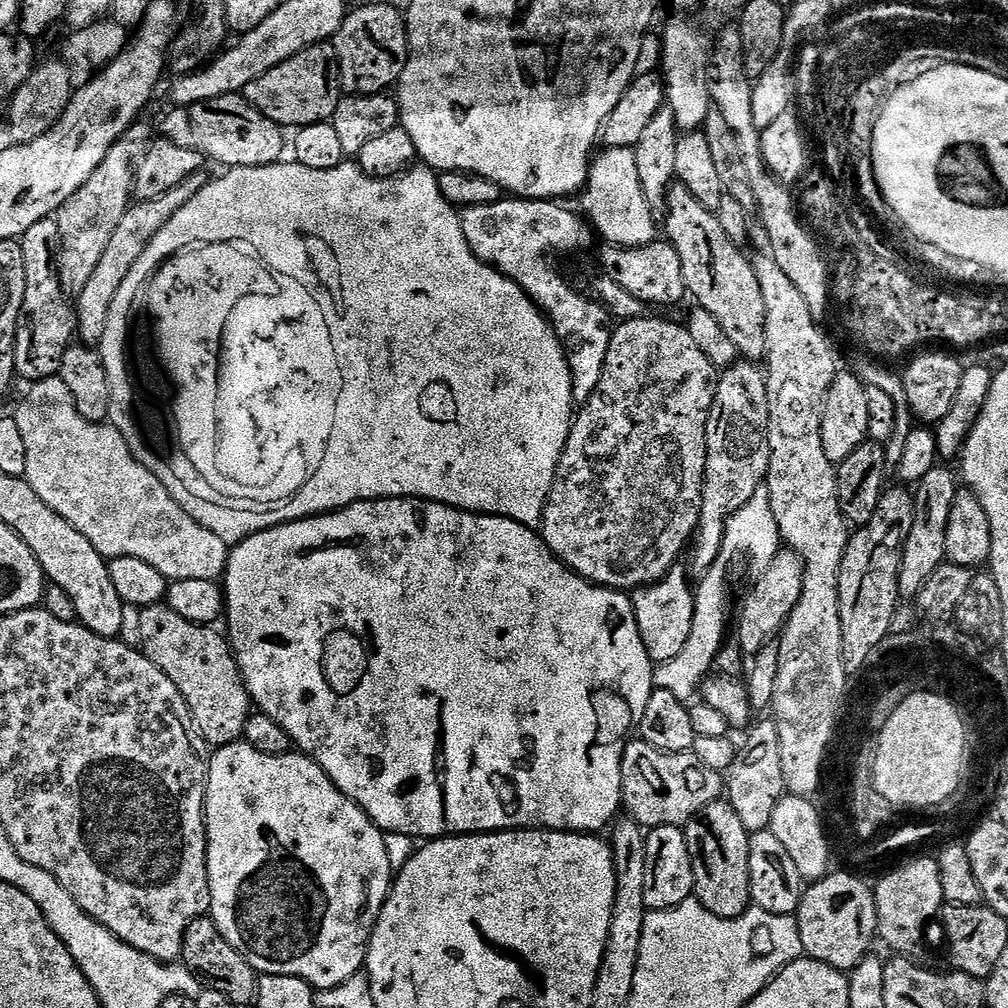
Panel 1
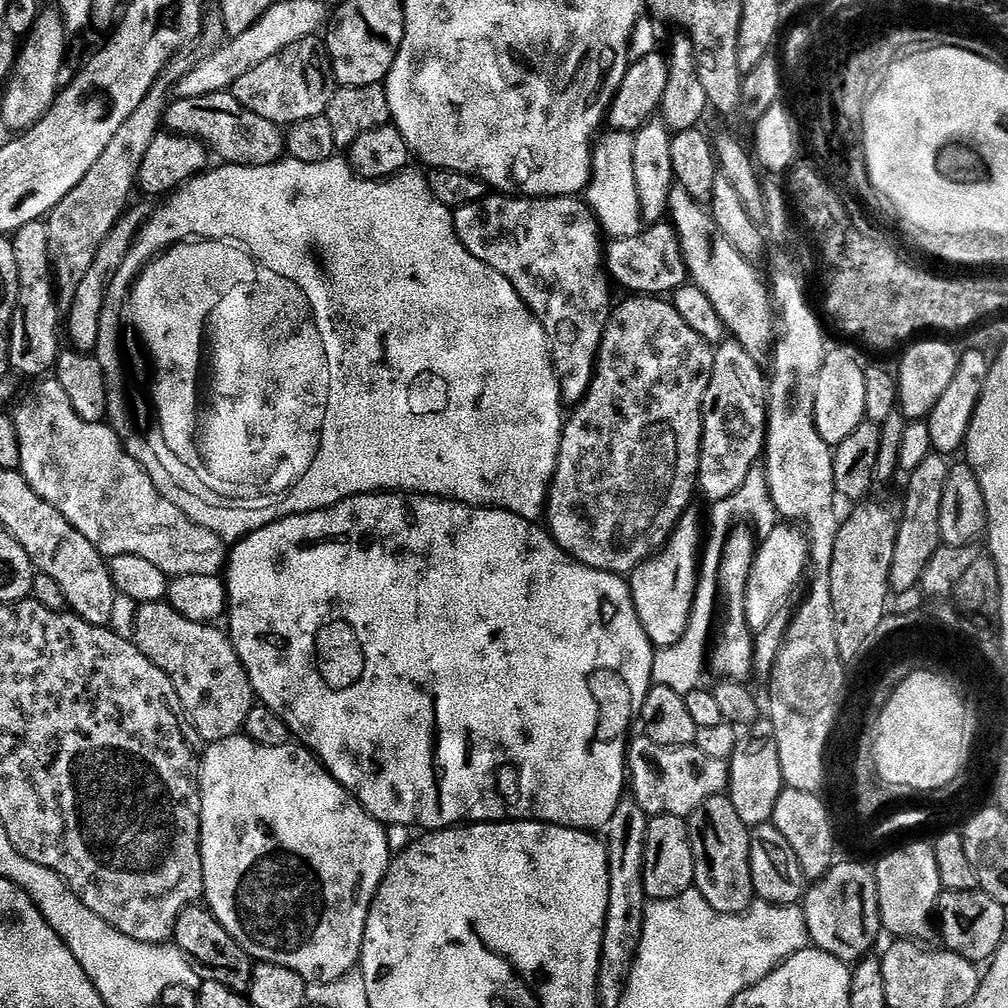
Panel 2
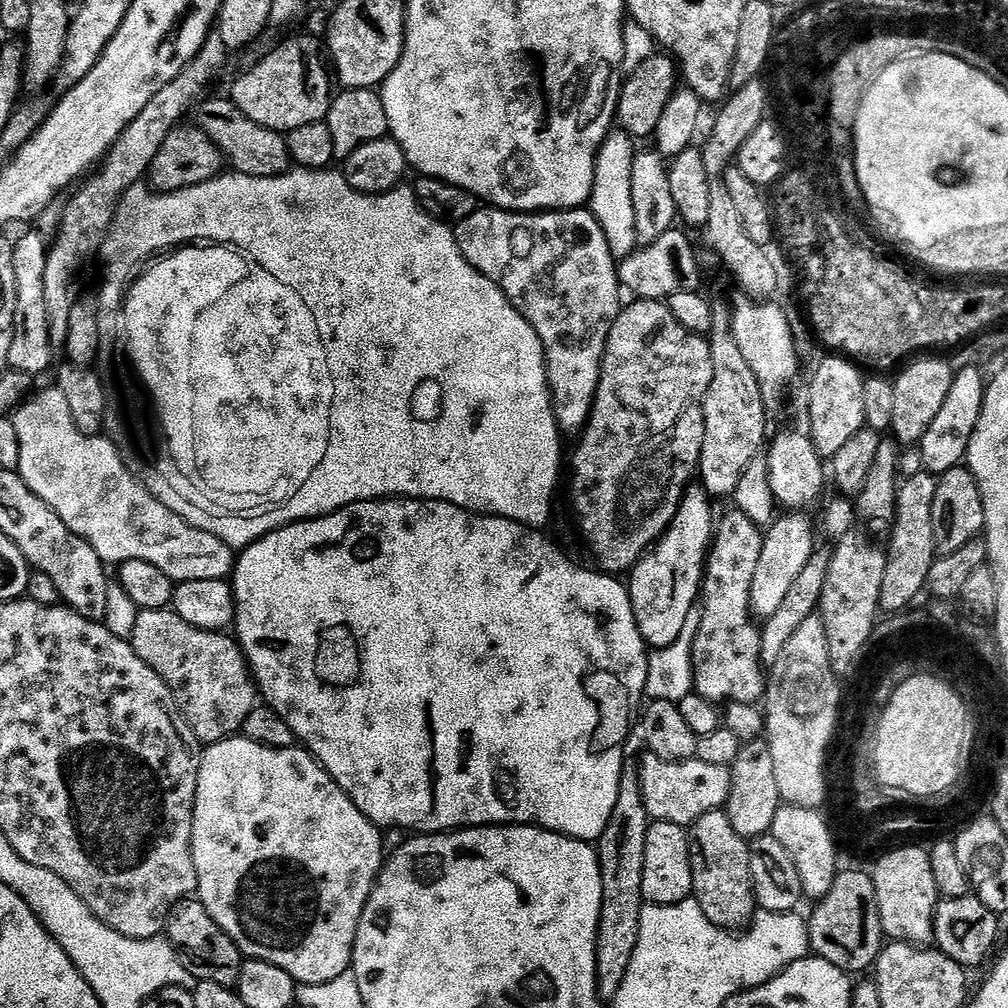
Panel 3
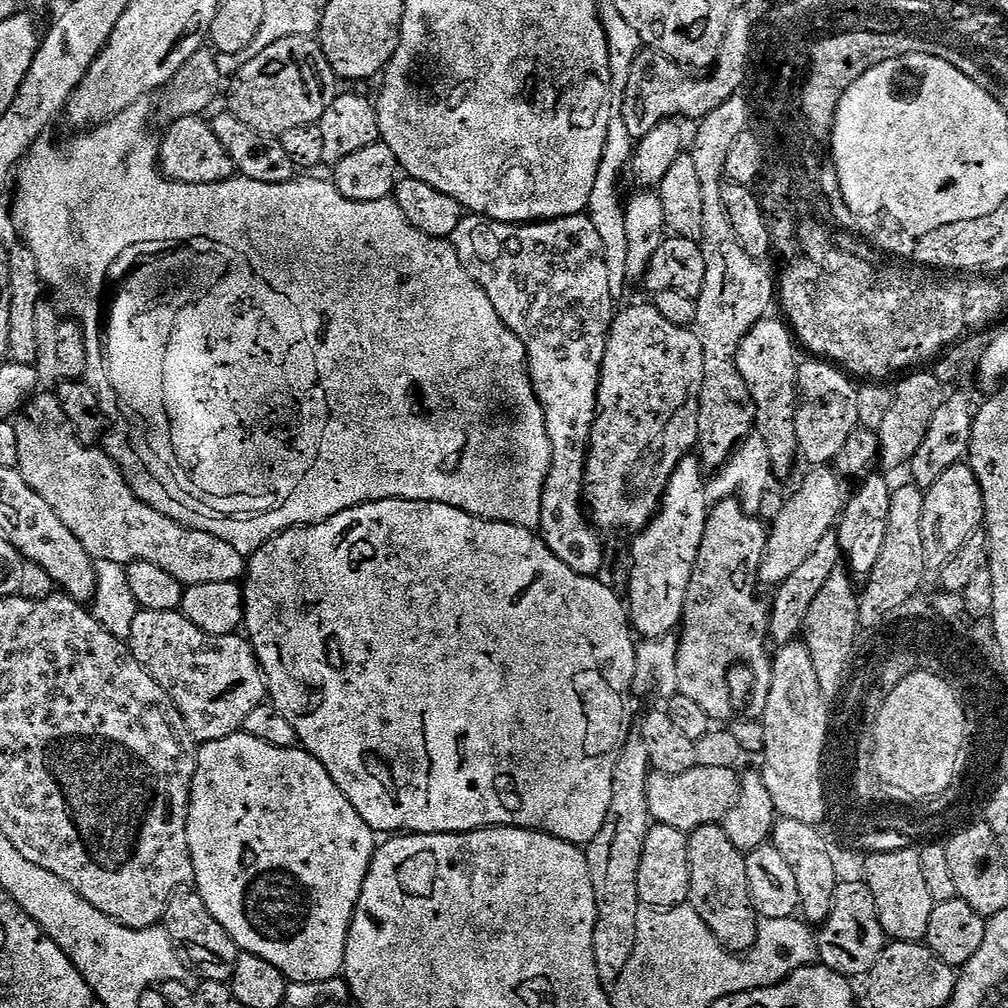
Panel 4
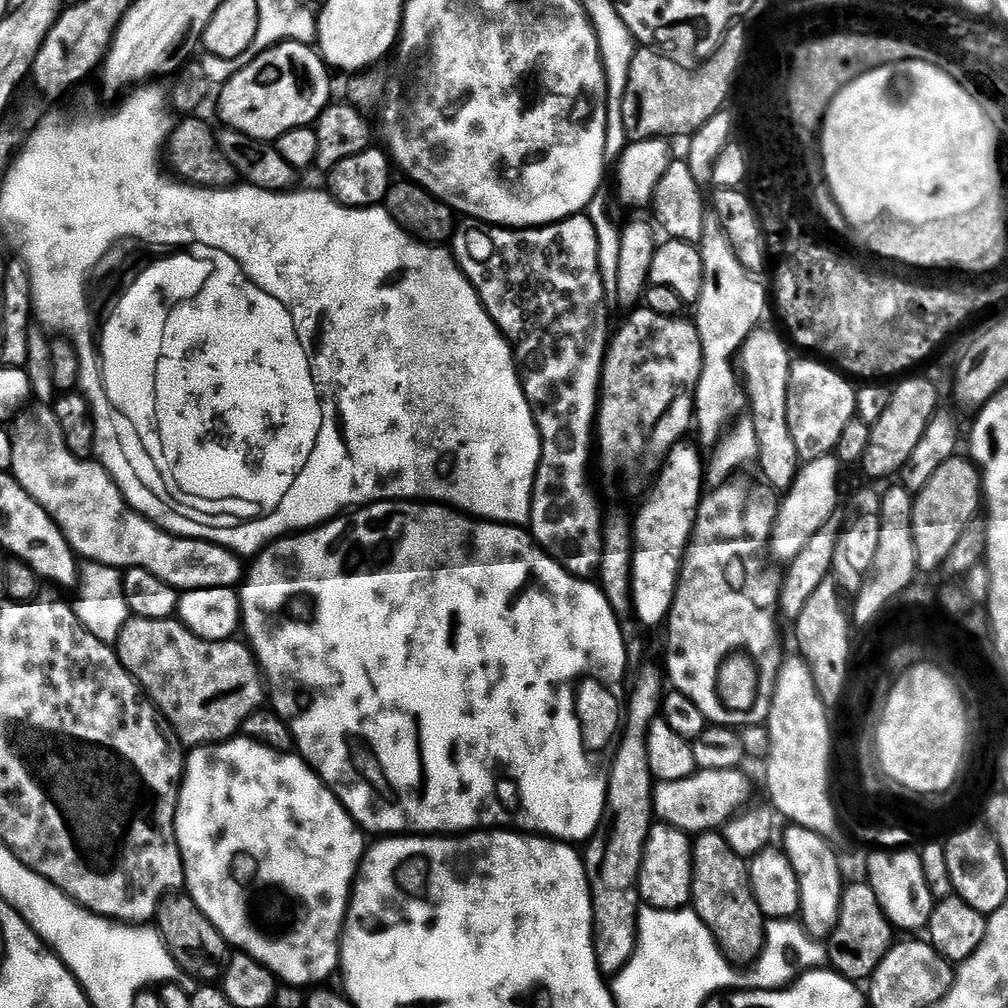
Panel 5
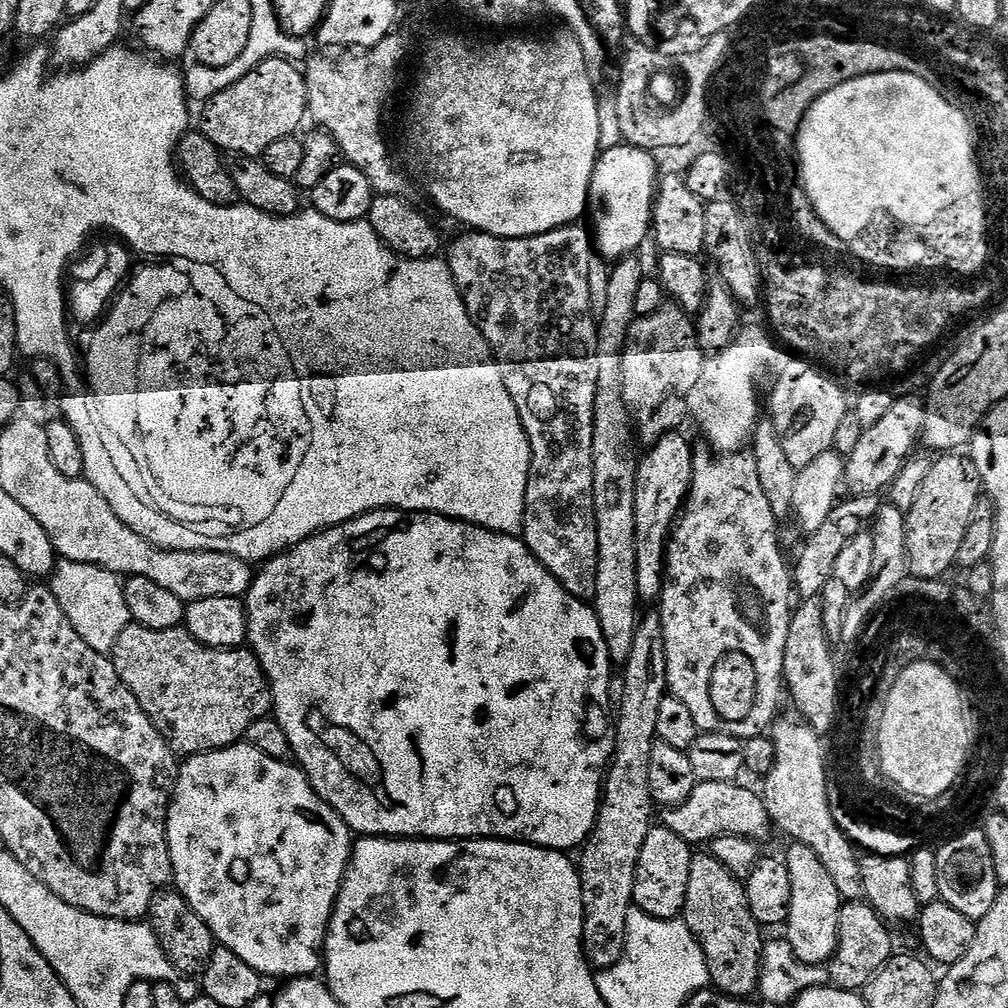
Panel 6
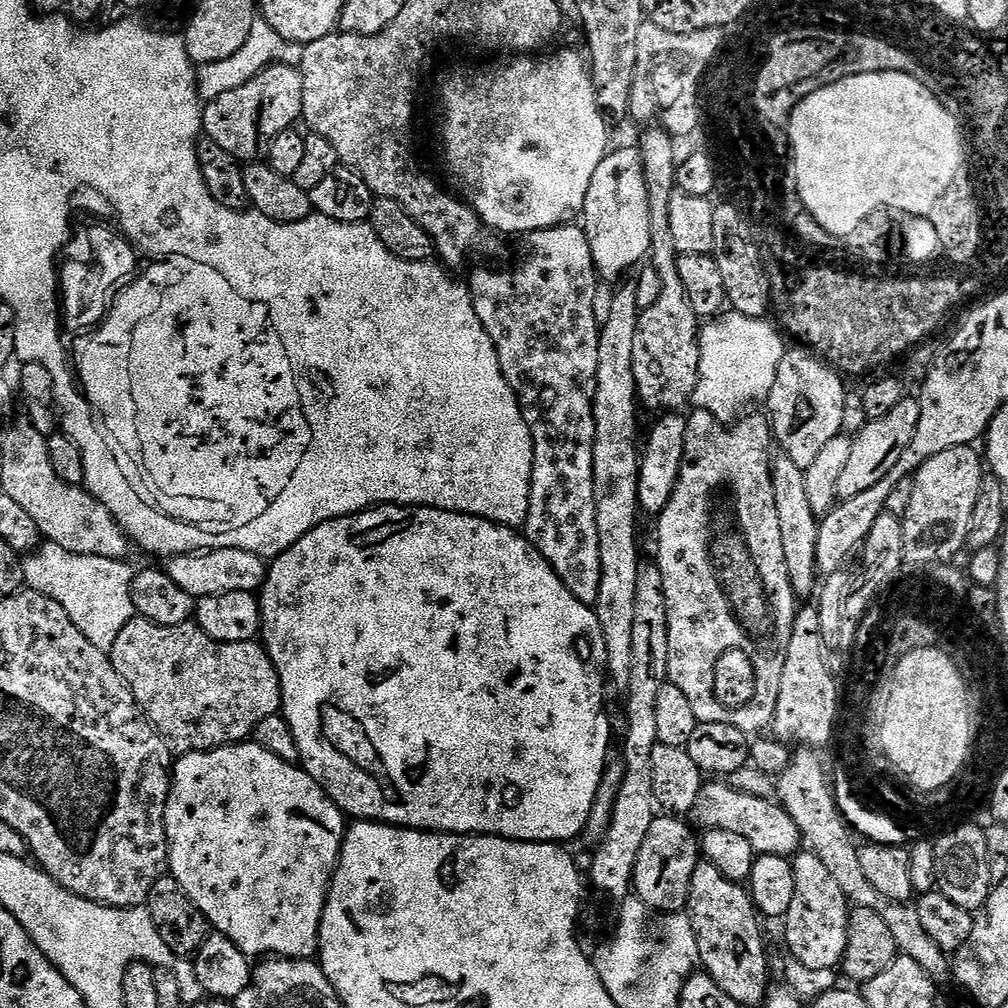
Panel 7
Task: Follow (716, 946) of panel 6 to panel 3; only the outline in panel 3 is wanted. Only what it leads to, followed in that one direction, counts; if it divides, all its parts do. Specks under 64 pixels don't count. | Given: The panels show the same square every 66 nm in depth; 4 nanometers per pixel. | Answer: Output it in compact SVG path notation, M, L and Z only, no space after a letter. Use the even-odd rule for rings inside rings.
M727 811L702 814L688 833L690 866L692 867L692 896L702 906L706 918L725 930L747 925L757 911L756 894L752 891L750 874L750 844L734 830Z

